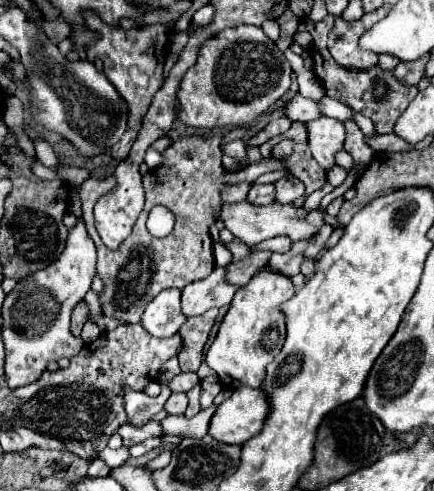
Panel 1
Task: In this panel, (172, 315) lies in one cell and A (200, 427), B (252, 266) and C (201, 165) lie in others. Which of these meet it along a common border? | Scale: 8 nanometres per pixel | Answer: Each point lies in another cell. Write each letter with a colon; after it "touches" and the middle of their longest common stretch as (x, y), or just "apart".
A: apart
B: apart
C: touches (154, 297)

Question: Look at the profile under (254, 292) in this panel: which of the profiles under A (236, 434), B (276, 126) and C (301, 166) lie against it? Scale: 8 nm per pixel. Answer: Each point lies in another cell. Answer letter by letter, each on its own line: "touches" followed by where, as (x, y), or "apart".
A: touches (246, 386)
B: apart
C: apart

